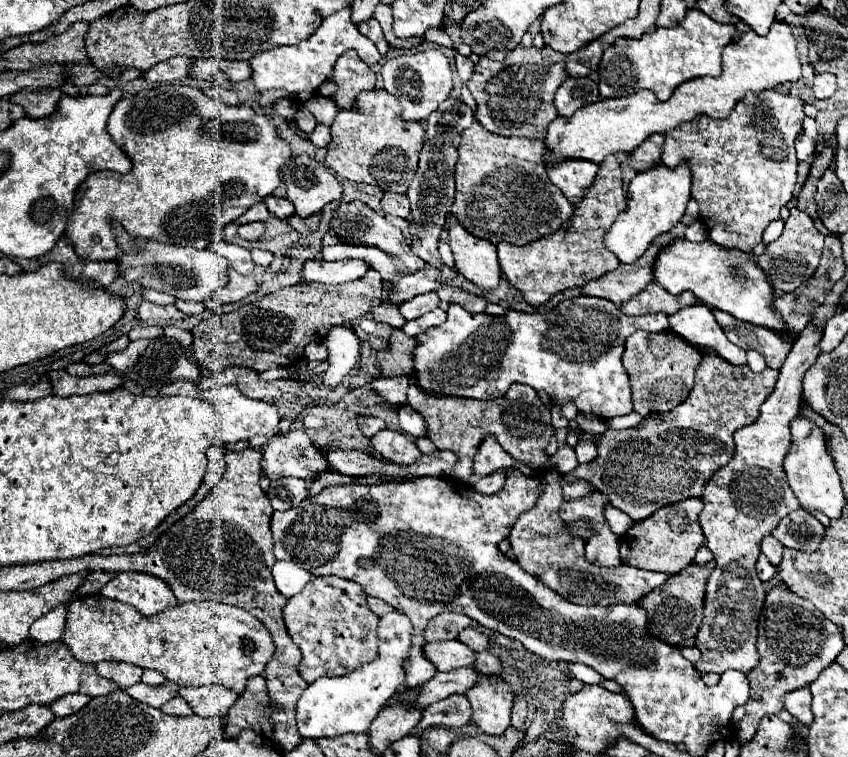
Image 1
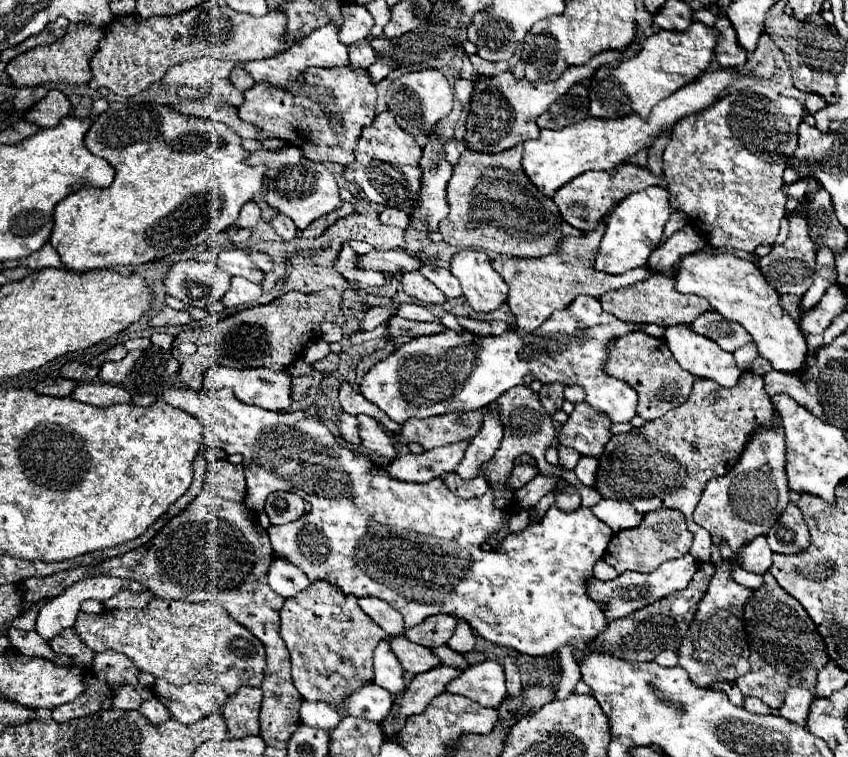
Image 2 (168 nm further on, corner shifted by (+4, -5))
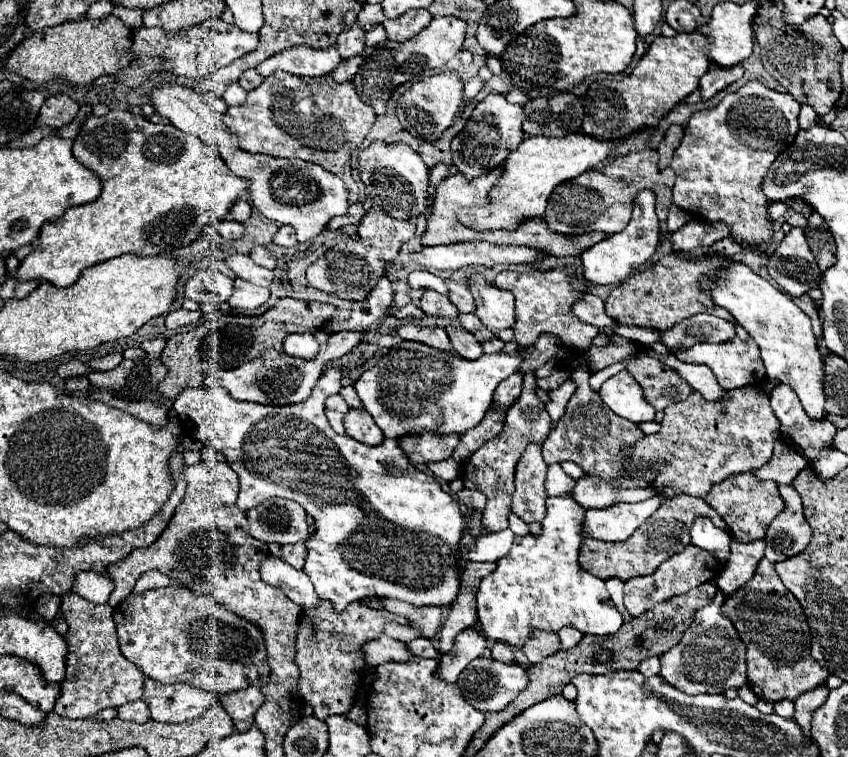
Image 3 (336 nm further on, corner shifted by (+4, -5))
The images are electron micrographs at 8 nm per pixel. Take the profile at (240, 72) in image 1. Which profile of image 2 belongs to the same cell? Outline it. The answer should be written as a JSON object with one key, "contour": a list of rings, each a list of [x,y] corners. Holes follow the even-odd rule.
{"contour":[[[239,66],[233,70],[233,74],[231,74],[229,80],[233,82],[233,86],[237,86],[237,90],[249,90],[249,88],[255,84],[255,80],[251,78],[251,74],[245,72],[245,70],[239,68]]]}

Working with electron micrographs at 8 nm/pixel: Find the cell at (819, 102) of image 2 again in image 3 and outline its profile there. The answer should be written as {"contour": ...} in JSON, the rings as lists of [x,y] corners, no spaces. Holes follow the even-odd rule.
{"contour":[[[801,106],[801,114],[799,114],[799,126],[801,128],[811,128],[813,124],[817,122],[817,112],[813,112],[813,108],[811,106]]]}

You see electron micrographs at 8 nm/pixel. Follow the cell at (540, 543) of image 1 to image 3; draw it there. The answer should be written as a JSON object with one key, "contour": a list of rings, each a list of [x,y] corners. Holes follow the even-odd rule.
{"contour":[[[689,544],[689,546],[685,546],[685,550],[681,554],[673,554],[671,558],[667,558],[653,574],[627,580],[625,582],[625,608],[631,616],[639,616],[639,614],[651,610],[655,604],[669,600],[671,596],[685,594],[691,588],[697,588],[699,584],[713,580],[719,574],[717,566],[719,566],[717,560],[709,552]]]}

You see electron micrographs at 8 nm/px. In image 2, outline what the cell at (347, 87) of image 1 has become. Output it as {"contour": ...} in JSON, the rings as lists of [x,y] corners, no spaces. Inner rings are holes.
{"contour":[[[349,66],[339,68],[309,68],[303,70],[295,82],[287,86],[275,86],[269,80],[257,82],[253,88],[245,92],[245,102],[237,108],[237,116],[243,122],[251,122],[259,128],[259,140],[279,138],[287,144],[295,144],[301,148],[303,156],[313,162],[335,162],[347,166],[353,162],[355,142],[365,126],[369,126],[375,118],[375,100],[377,90],[367,78],[367,70],[349,70]]]}

